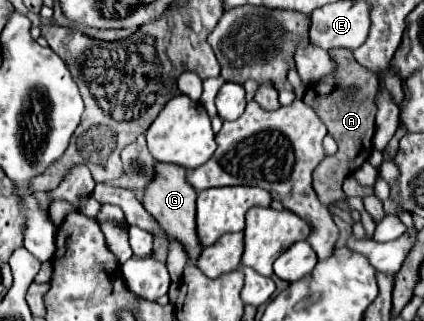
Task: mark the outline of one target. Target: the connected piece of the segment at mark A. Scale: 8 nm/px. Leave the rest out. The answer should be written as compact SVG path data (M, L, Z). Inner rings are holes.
M333 49L329 51L329 55L333 57L333 61L339 65L337 73L333 77L327 77L311 87L307 87L303 103L309 105L311 109L315 109L315 113L319 115L319 119L323 119L327 133L337 141L339 149L335 155L331 155L329 159L323 159L317 169L313 171L313 189L319 197L319 201L323 205L331 205L335 201L345 199L345 193L341 189L345 177L349 177L353 171L357 171L371 155L373 151L373 133L375 133L375 113L377 107L373 103L377 87L379 87L379 77L367 69L363 69L355 57L353 51L349 49ZM353 87L357 91L357 99L347 101L345 89Z

